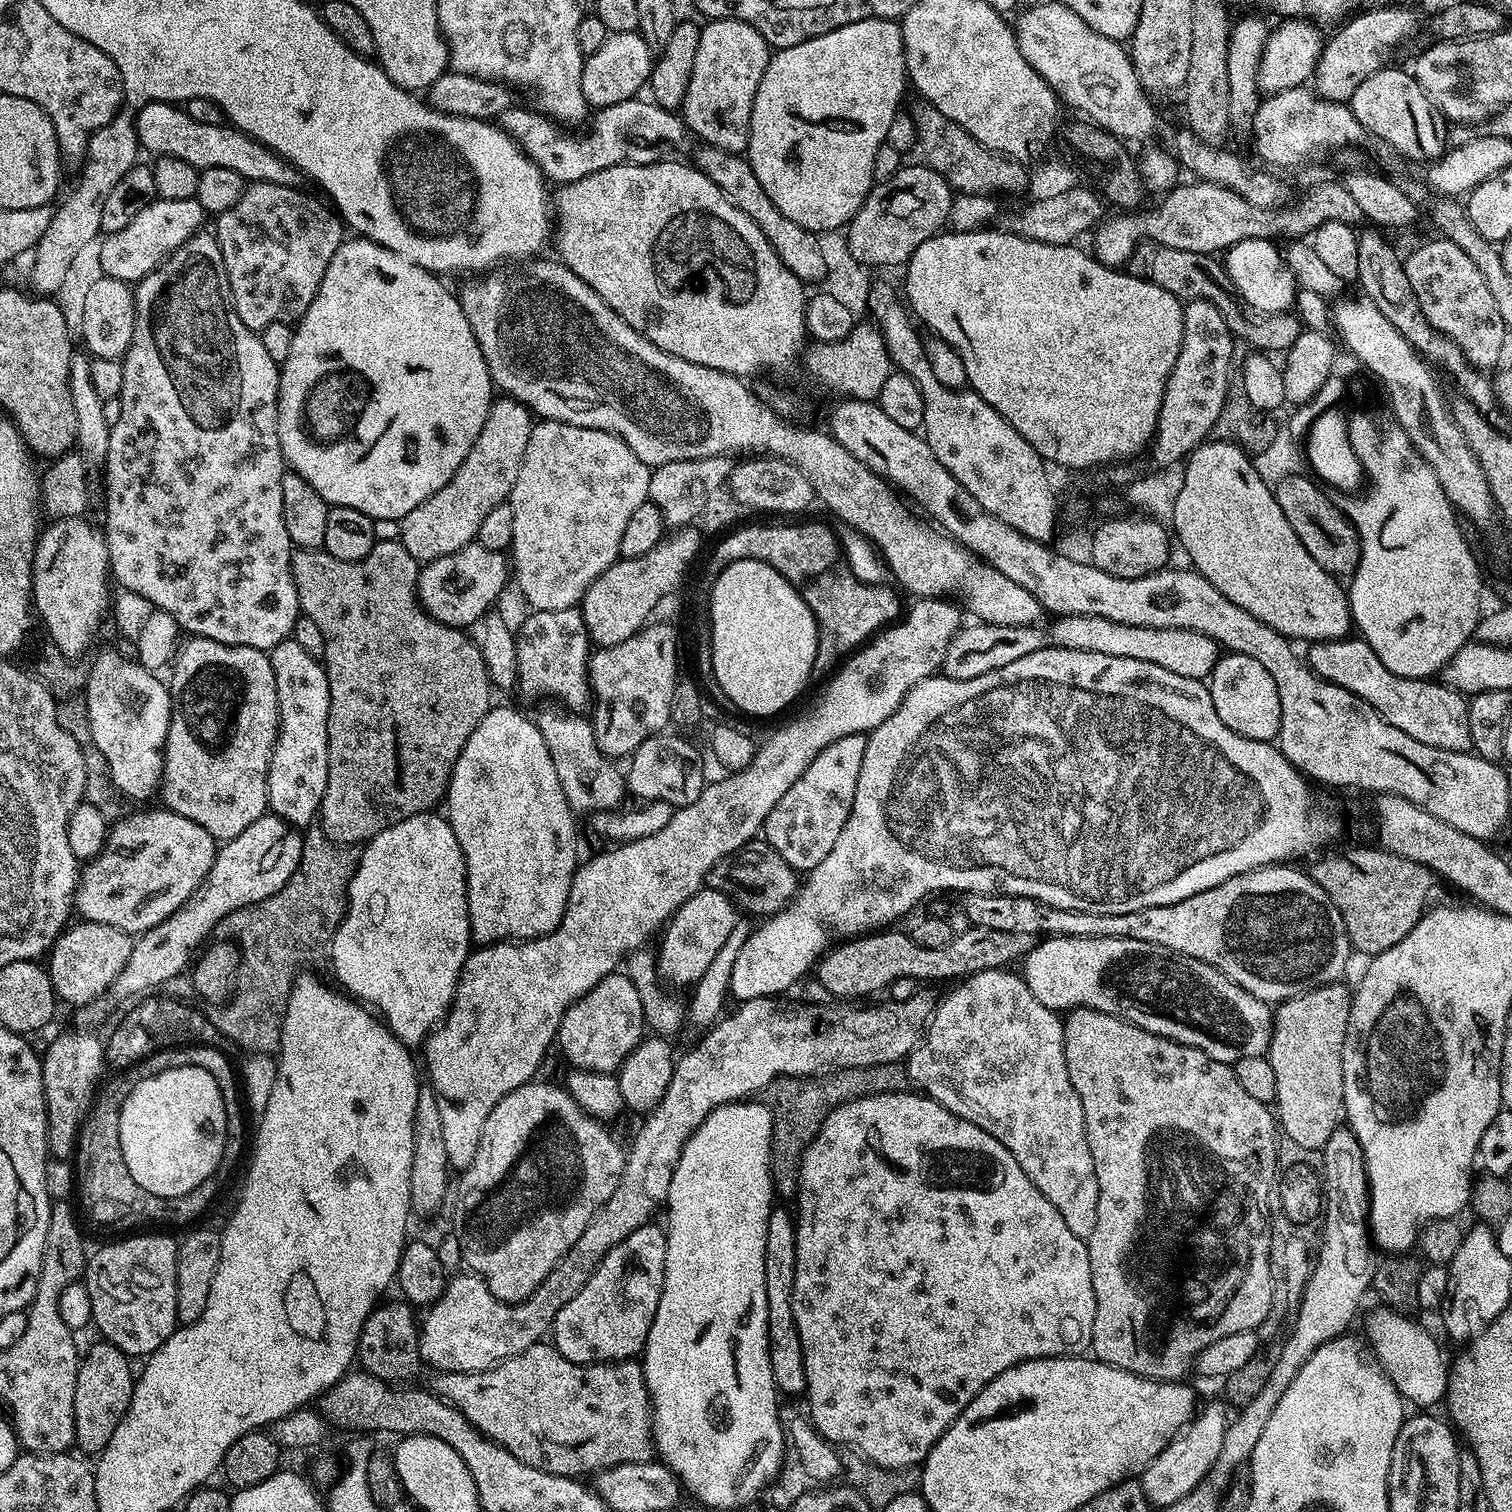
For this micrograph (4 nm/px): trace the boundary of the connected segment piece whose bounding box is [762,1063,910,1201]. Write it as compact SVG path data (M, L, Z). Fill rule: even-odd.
M903 1063L869 1068L837 1068L815 1076L779 1076L762 1093L772 1115L772 1182L777 1197L791 1201L800 1183L800 1160L828 1115L838 1106L859 1096L909 1091L907 1067Z

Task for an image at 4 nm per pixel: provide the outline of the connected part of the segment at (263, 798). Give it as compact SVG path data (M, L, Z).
M192 636L185 639L179 645L178 655L171 672L172 721L170 722L168 738L164 743L163 807L167 808L169 812L182 814L182 818L190 818L190 822L198 822L198 826L202 826L202 830L210 833L217 842L233 840L238 838L238 834L242 834L242 830L246 830L246 826L250 826L250 822L258 822L258 818L262 818L269 811L268 771L270 770L272 751L276 745L276 736L280 732L278 686L274 682L274 670L272 669L269 653L259 648L251 648L250 646L230 646L222 642L208 640L204 636Z

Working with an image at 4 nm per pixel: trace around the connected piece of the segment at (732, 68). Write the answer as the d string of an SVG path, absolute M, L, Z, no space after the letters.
M708 20L701 27L694 70L684 91L682 119L687 131L709 148L747 153L750 110L758 82L766 74L769 55L770 45L754 26L741 20Z

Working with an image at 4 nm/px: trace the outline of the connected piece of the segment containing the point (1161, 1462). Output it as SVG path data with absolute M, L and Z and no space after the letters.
M1208 1404L1199 1409L1192 1421L1173 1436L1170 1443L1161 1450L1154 1462L1146 1466L1138 1479L1153 1509L1162 1510L1190 1494L1200 1484L1205 1483L1208 1472L1214 1466L1222 1450L1222 1438L1228 1429L1229 1417L1224 1416L1220 1404Z

